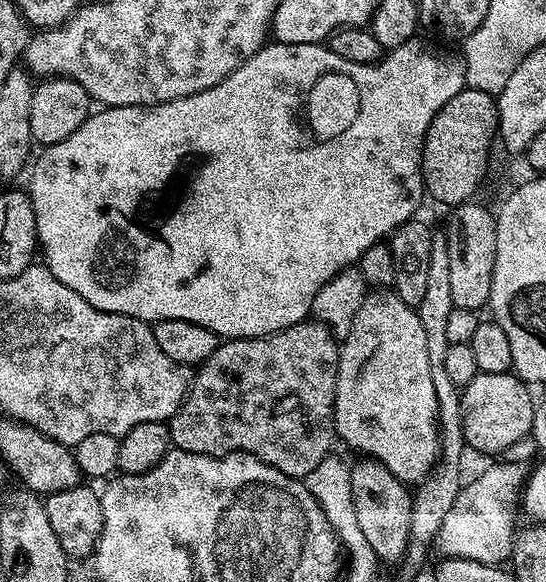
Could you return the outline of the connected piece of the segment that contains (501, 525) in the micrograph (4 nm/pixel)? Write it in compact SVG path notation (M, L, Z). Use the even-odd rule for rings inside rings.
M496 460L469 483L463 483L453 507L446 512L435 547L443 558L476 560L498 566L511 559L515 542L514 518L523 499L528 470L523 463Z

